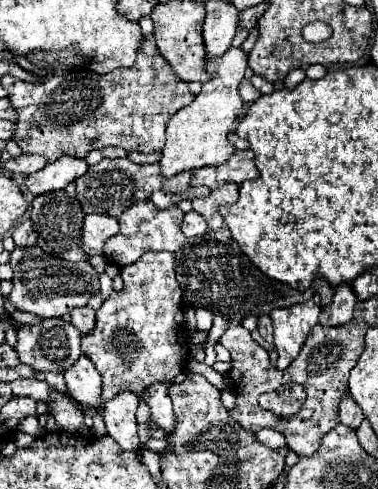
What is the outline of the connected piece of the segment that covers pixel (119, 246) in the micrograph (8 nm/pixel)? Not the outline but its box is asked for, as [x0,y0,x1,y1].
[104,200,184,268]

